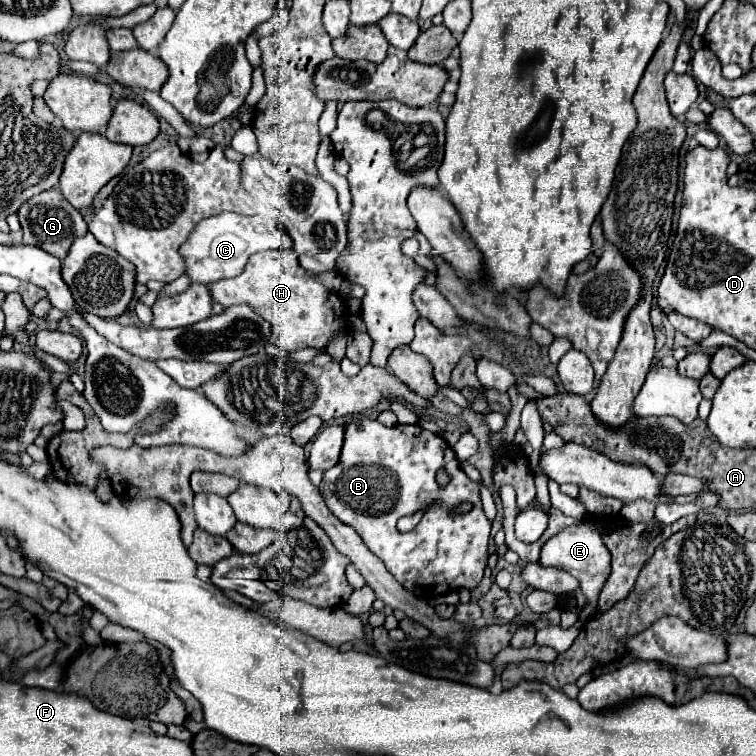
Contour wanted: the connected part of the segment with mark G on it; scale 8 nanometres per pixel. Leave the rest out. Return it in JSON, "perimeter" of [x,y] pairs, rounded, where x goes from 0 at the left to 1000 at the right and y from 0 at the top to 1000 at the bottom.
{"perimeter":[[[66,250],[61,255],[53,255],[50,261],[42,261],[34,271],[29,271],[24,287],[32,306],[32,321],[53,327],[77,343],[85,343],[90,337],[90,329],[101,313],[116,308],[116,298],[106,279],[98,276],[77,250]]]}

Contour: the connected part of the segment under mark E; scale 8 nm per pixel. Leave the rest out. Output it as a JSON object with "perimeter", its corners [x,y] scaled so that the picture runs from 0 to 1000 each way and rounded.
{"perimeter":[[[775,684],[770,692],[749,697],[741,705],[735,705],[733,710],[728,710],[720,718],[717,729],[714,729],[714,742],[712,745],[717,750],[728,750],[730,747],[730,750],[746,753],[746,755],[751,755],[757,763],[762,763],[767,769],[767,779],[770,779],[770,784],[778,792],[775,806],[770,808],[770,813],[766,813],[767,824],[774,825],[788,811],[791,784],[794,784],[796,774],[802,771],[802,766],[807,761],[807,729],[796,718],[794,700],[788,697],[788,692],[780,684]]]}

